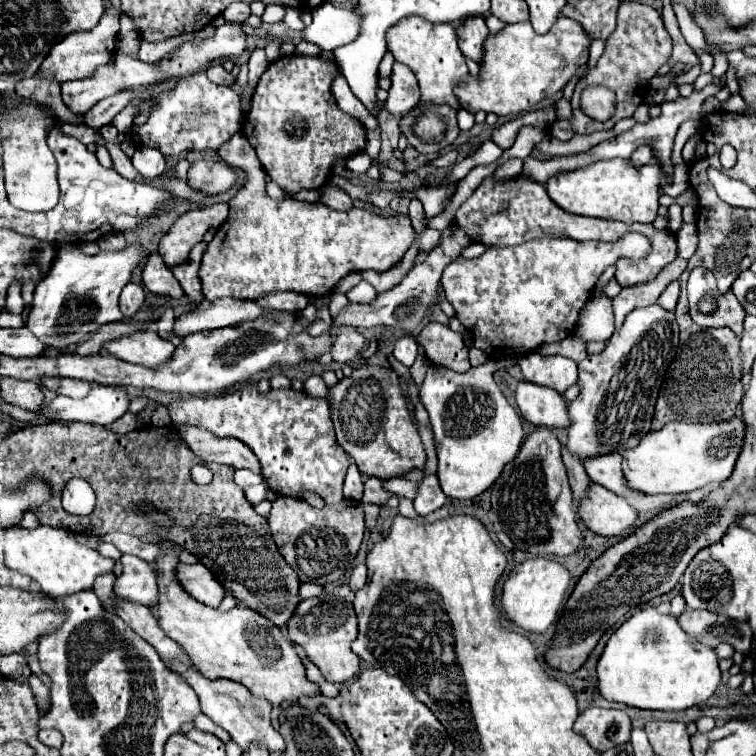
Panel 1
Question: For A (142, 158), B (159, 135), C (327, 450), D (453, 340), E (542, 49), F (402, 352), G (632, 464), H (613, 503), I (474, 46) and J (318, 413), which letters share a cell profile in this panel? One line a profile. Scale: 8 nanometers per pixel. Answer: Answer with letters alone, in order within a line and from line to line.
A
B
C J
D
E
F
G
H
I

